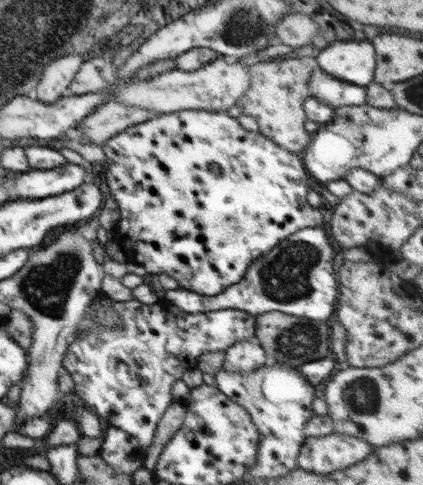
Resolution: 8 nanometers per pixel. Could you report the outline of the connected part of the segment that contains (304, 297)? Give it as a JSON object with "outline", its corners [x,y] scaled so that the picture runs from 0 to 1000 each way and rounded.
{"outline":[[[721,468],[681,491],[667,495],[660,505],[643,511],[634,524],[615,528],[610,536],[589,546],[579,571],[560,586],[544,588],[525,604],[504,610],[485,610],[456,600],[426,594],[392,600],[388,623],[409,633],[426,635],[440,645],[487,645],[527,637],[563,637],[567,641],[608,652],[634,643],[667,643],[700,654],[723,654],[730,660],[775,664],[792,641],[792,627],[801,600],[799,584],[790,567],[790,505],[775,491],[761,468]]]}

